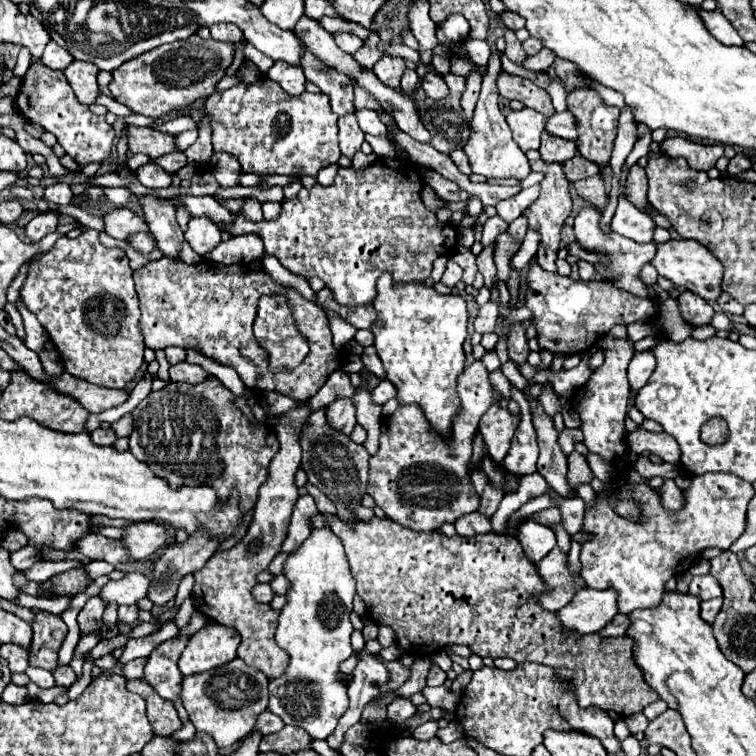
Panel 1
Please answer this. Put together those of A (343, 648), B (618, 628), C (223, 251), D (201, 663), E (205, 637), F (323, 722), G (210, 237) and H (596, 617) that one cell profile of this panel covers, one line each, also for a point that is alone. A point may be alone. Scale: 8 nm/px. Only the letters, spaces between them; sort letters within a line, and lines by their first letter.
A F
B
C
D E
G
H

